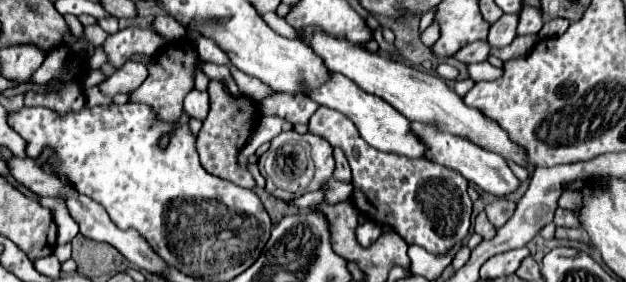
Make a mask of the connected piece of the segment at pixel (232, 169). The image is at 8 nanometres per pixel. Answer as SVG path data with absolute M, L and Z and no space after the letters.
M210 80L208 94L210 94L210 112L208 118L202 122L202 130L196 140L200 162L204 170L214 176L230 180L242 188L254 188L254 178L246 168L240 168L236 164L236 154L246 144L250 132L254 130L254 120L258 116L258 110L248 98L236 98L226 94L222 90L222 84L218 84L218 80Z

